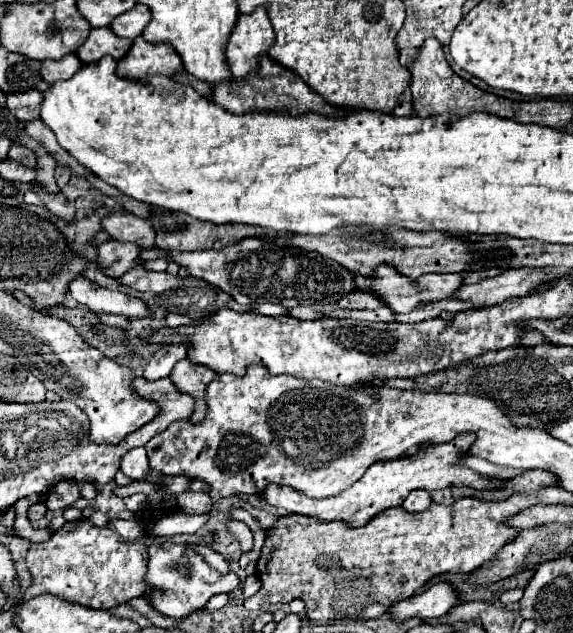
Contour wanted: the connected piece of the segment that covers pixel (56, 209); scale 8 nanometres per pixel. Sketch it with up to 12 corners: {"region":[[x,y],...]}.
{"region":[[34,183],[34,193],[44,199],[56,217],[66,223],[76,219],[76,205],[62,193],[50,195]]}

